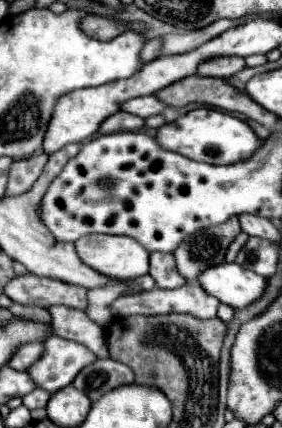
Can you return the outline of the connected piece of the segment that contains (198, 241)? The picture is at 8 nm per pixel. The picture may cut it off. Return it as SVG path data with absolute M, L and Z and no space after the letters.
M230 217L222 225L200 229L198 233L186 237L186 241L182 241L182 245L174 251L180 275L188 281L196 281L204 269L222 263L228 245L240 231L238 217Z

